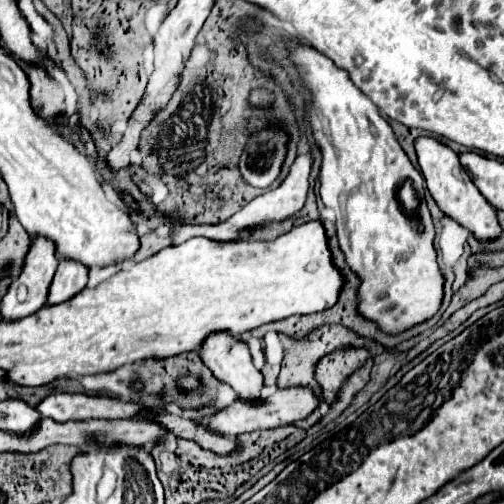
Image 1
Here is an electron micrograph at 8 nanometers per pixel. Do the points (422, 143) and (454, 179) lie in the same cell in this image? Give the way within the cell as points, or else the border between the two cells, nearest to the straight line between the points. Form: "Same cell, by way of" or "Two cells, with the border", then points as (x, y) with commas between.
Same cell, by way of (453, 180)

